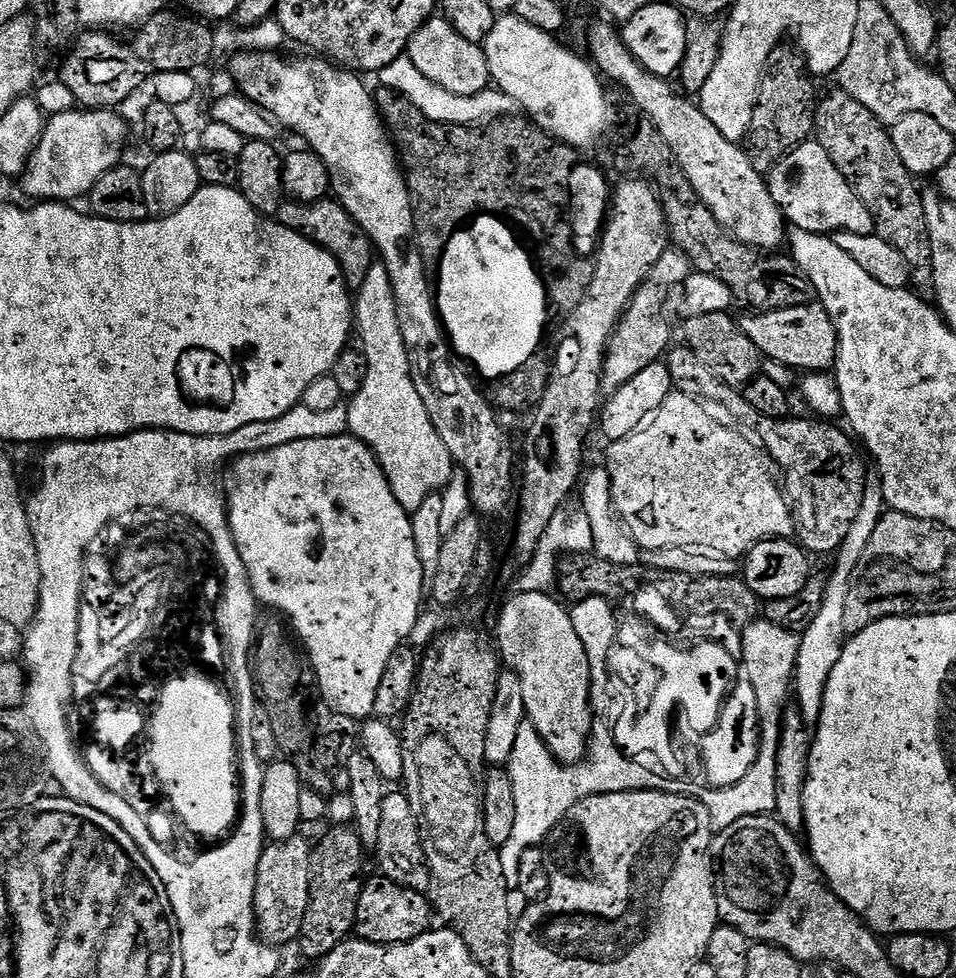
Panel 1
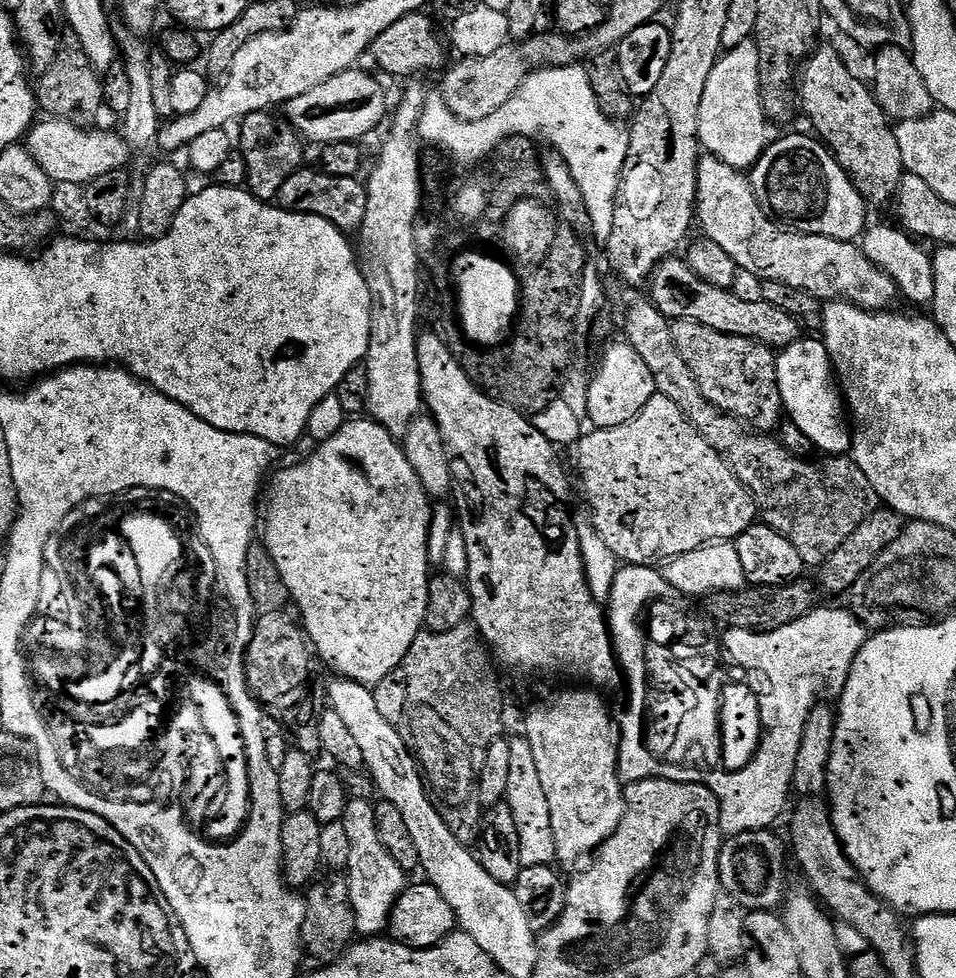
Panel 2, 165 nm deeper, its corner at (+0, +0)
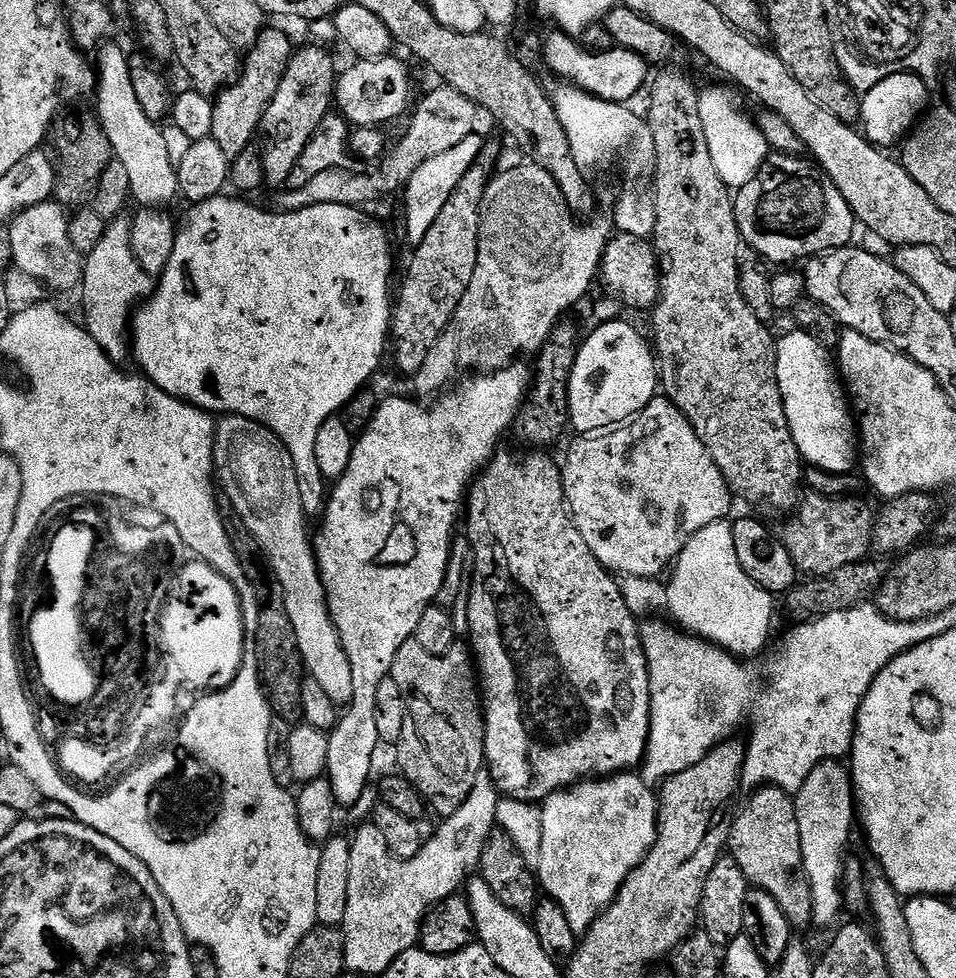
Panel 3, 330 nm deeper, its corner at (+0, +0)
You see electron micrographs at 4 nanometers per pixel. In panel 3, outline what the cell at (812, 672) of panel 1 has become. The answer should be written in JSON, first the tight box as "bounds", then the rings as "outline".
{"bounds":[795,760,854,925],"outline":[[[823,760],[814,770],[810,770],[810,778],[802,782],[802,790],[795,793],[796,813],[798,814],[798,834],[802,834],[802,862],[804,873],[812,895],[812,924],[835,925],[841,919],[842,913],[842,877],[846,853],[844,847],[848,844],[848,835],[854,824],[854,789],[852,778],[847,767],[843,768],[840,760]]]}

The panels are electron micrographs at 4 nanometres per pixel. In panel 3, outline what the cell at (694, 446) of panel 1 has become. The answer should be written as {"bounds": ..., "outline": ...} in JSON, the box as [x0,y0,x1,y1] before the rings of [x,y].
{"bounds":[562,394,733,577],"outline":[[[660,394],[631,420],[599,434],[584,434],[562,460],[564,499],[586,546],[598,562],[621,577],[656,576],[675,561],[698,530],[725,519],[733,493],[724,475],[697,438],[692,424],[667,396]]]}

